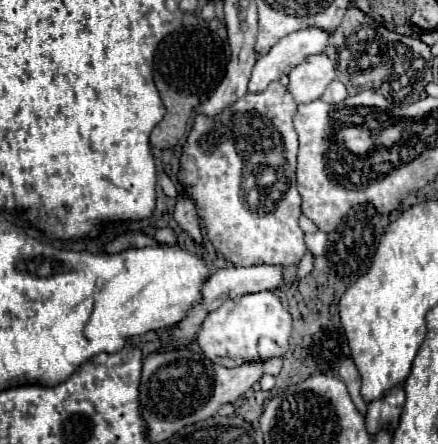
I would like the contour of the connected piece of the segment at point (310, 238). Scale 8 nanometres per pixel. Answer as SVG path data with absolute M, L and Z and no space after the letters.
M315 232L315 234L307 234L305 236L305 242L309 246L309 252L313 256L317 254L323 254L325 252L325 246L327 246L327 234L325 232Z

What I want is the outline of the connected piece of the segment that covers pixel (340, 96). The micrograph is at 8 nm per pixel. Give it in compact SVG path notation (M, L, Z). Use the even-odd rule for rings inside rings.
M333 80L333 82L327 86L327 90L325 90L325 94L321 96L321 100L323 100L323 102L329 102L329 104L337 104L337 102L343 102L347 96L349 96L349 94L347 94L347 88L345 88L339 80Z

